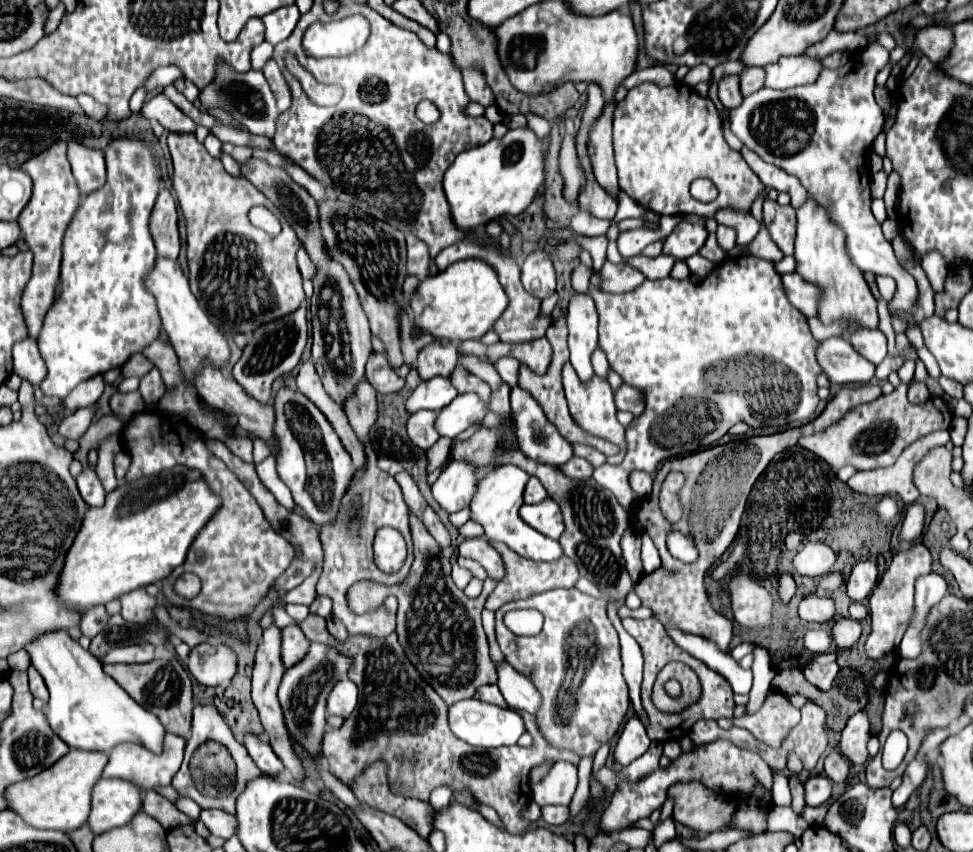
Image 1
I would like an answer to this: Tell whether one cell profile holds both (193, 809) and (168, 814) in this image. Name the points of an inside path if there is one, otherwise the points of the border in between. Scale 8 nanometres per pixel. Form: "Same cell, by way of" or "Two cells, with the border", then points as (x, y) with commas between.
Two cells, with the border (175, 803), (175, 806), (181, 812), (183, 812), (183, 814), (186, 814), (188, 817), (191, 817), (194, 821)

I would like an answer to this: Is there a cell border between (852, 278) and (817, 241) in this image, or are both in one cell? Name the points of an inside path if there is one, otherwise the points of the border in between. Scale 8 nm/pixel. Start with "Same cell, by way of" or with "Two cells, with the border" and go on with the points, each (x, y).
Same cell, by way of (828, 264)

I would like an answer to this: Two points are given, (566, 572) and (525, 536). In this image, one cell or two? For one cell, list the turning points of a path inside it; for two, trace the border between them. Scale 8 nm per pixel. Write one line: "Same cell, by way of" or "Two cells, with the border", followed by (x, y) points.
Two cells, with the border (492, 543), (503, 543), (513, 552), (519, 554), (519, 556), (539, 562), (555, 561), (564, 555)

